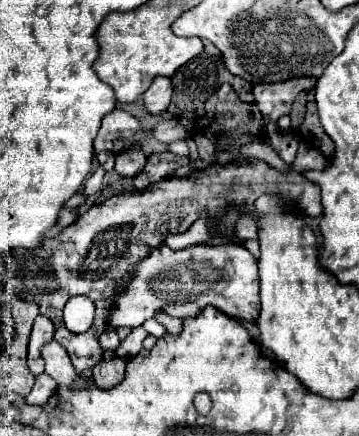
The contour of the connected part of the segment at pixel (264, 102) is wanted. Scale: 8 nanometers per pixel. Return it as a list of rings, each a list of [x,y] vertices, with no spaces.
[[[303,76],[303,78],[291,78],[285,82],[275,84],[255,84],[255,104],[259,106],[261,114],[269,116],[273,122],[277,122],[279,116],[289,114],[291,104],[299,92],[311,90],[315,86],[315,78]]]

